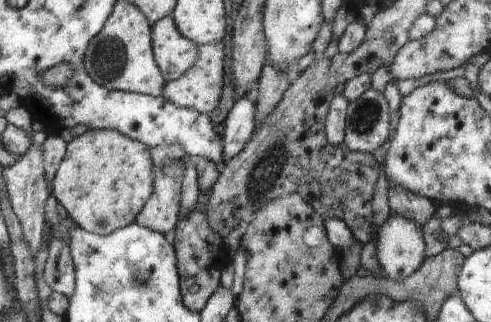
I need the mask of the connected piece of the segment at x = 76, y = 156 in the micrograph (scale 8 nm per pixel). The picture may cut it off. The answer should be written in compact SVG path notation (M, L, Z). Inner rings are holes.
M92 129L67 143L64 159L52 177L50 190L59 201L62 211L70 219L93 234L101 236L115 232L135 221L150 195L152 195L152 159L147 145L113 129Z

